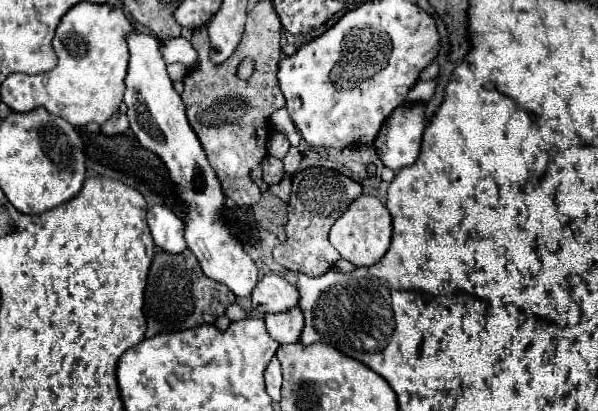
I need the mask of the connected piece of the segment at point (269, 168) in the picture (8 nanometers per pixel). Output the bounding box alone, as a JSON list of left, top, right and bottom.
[260,154,284,184]

